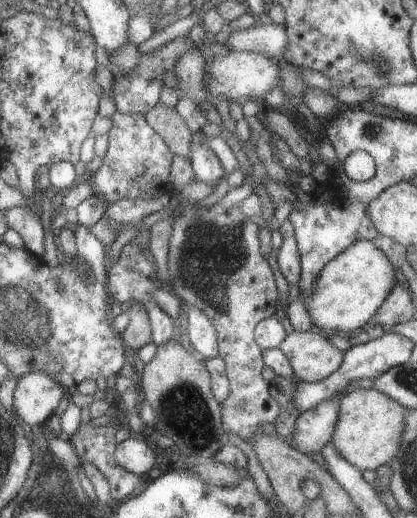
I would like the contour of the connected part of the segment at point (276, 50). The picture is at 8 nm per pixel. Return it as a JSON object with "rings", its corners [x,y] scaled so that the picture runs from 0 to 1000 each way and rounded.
{"rings":[[[638,39],[619,50],[554,60],[537,85],[552,98],[609,98],[664,116],[688,87],[683,54]]]}

